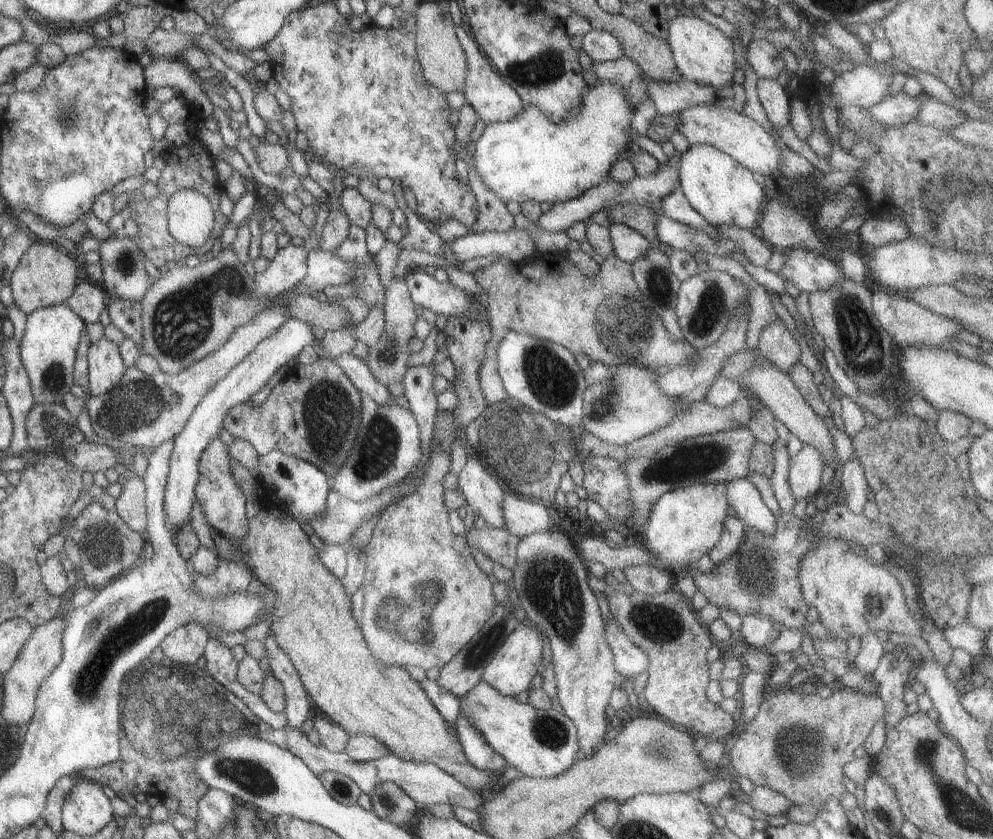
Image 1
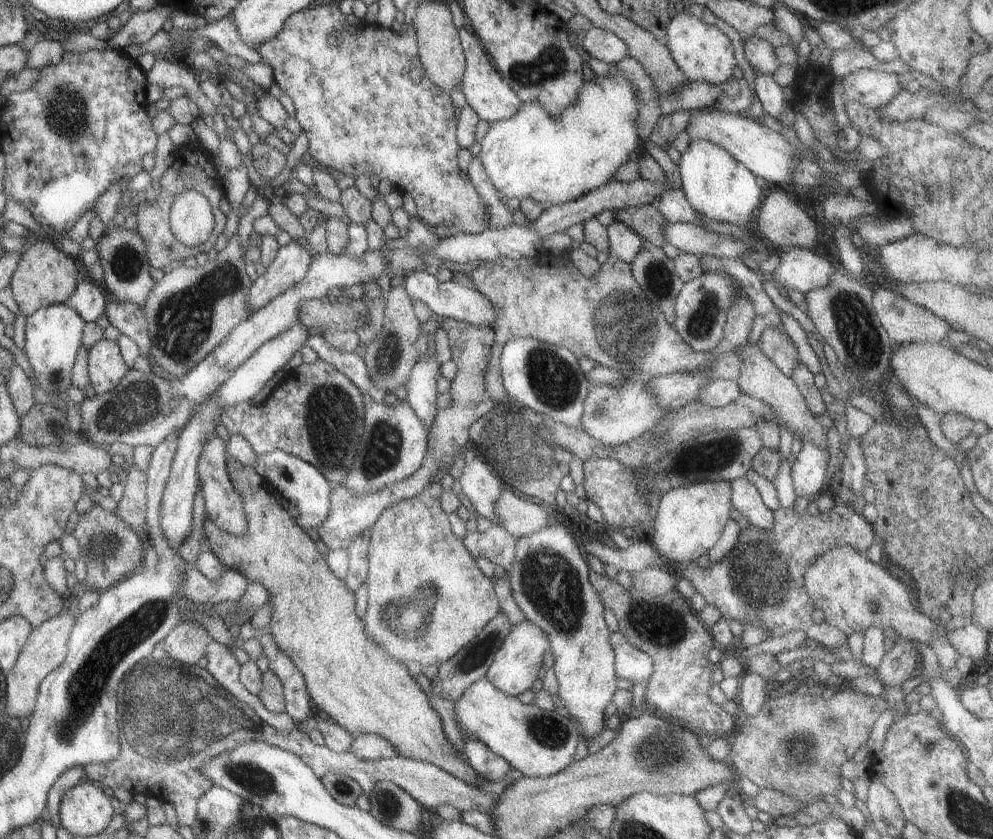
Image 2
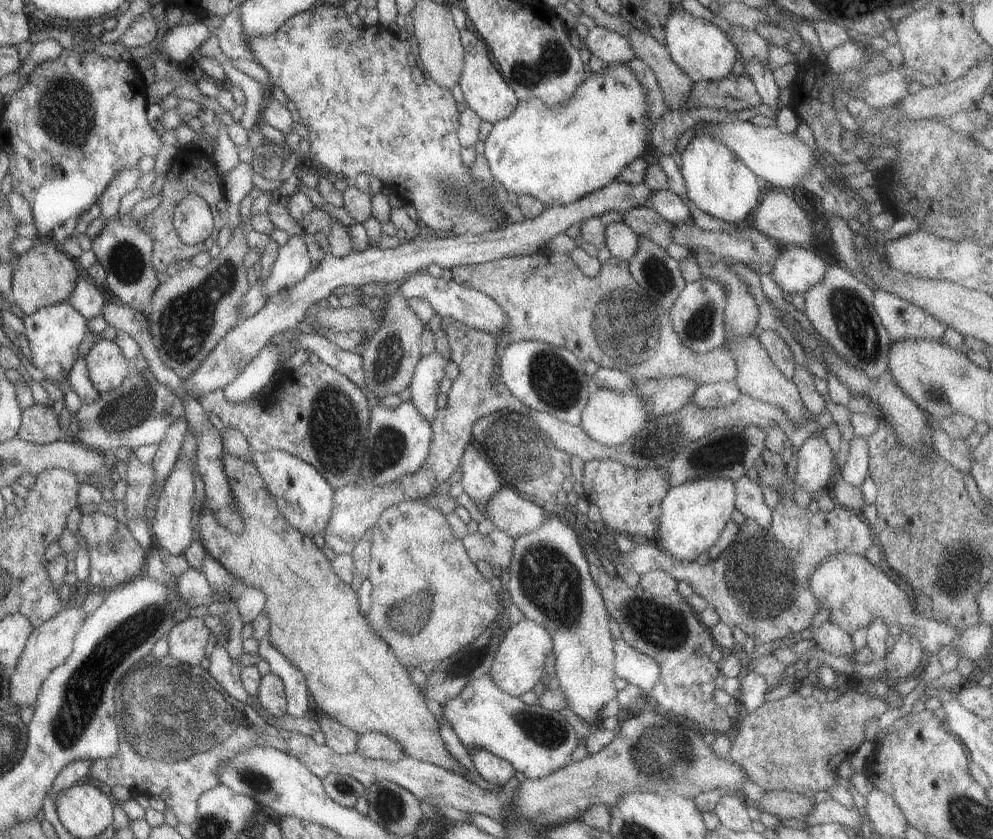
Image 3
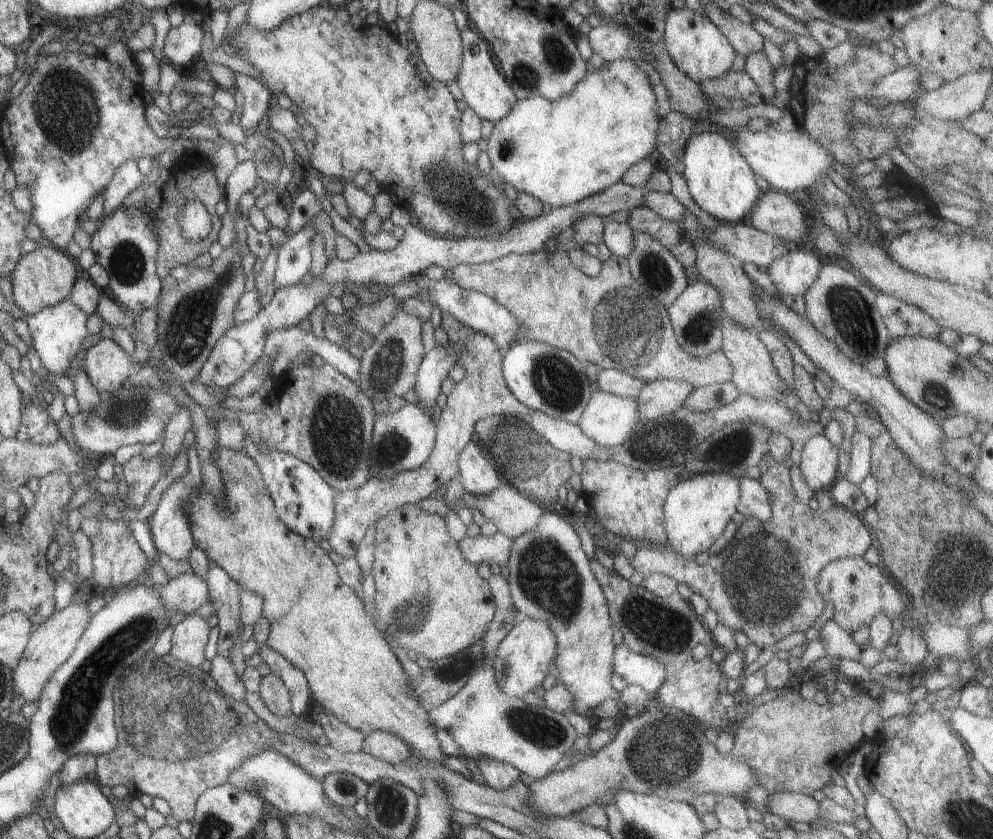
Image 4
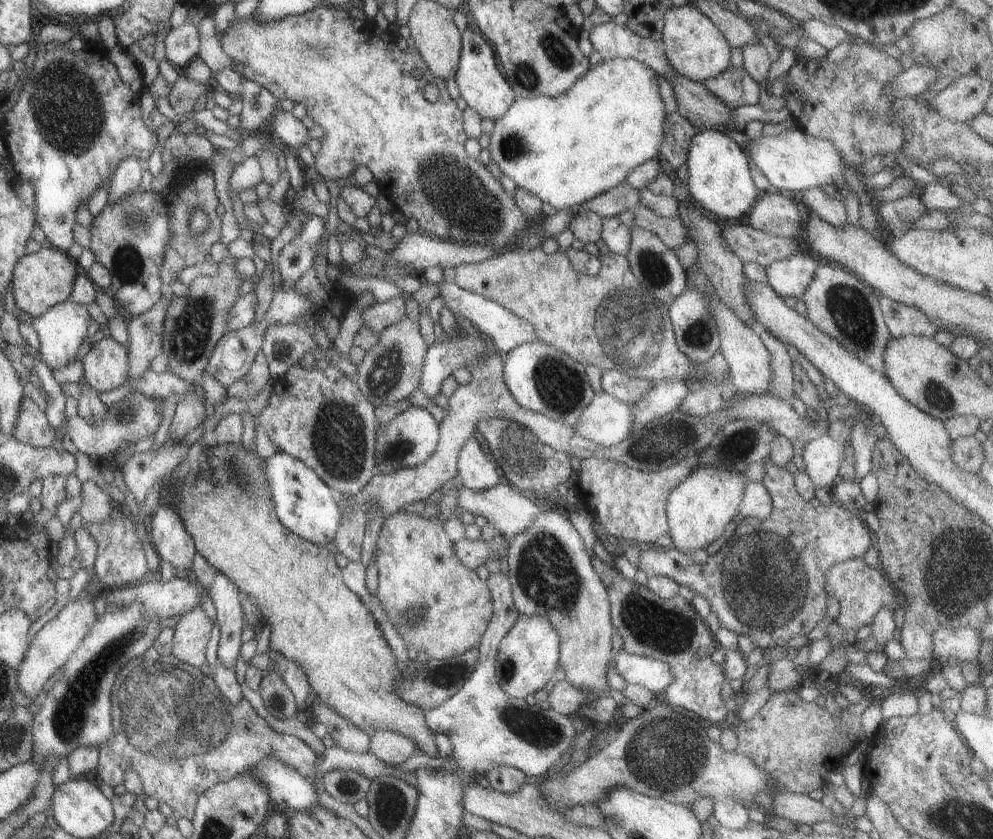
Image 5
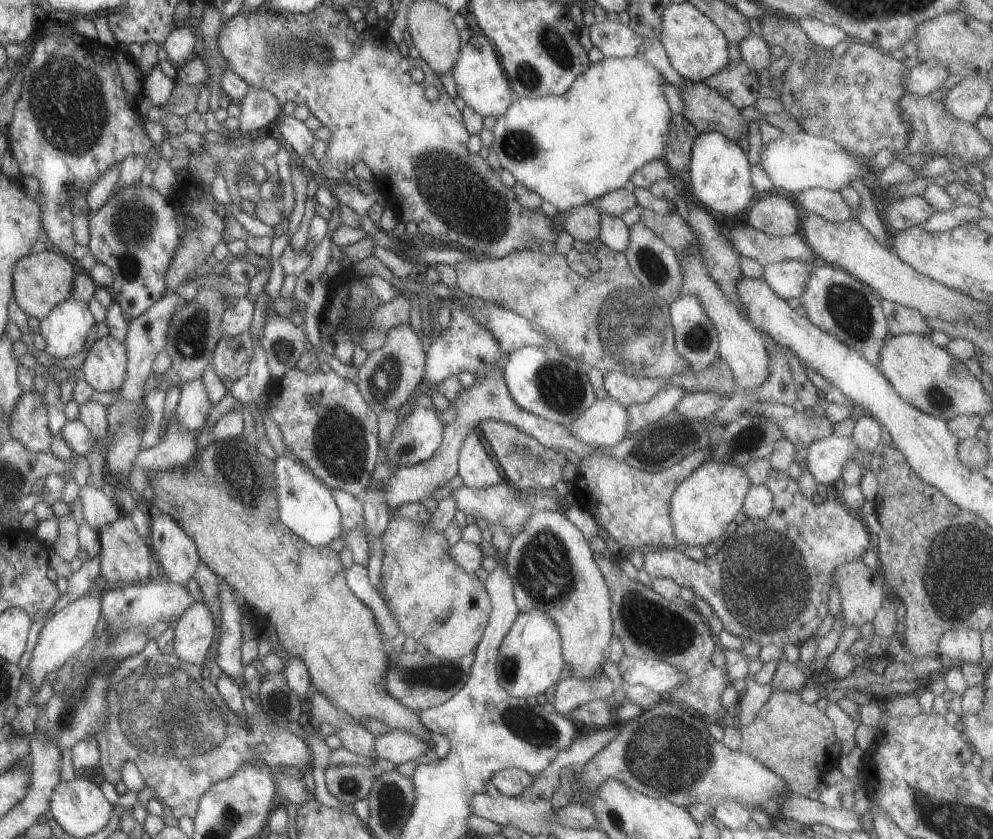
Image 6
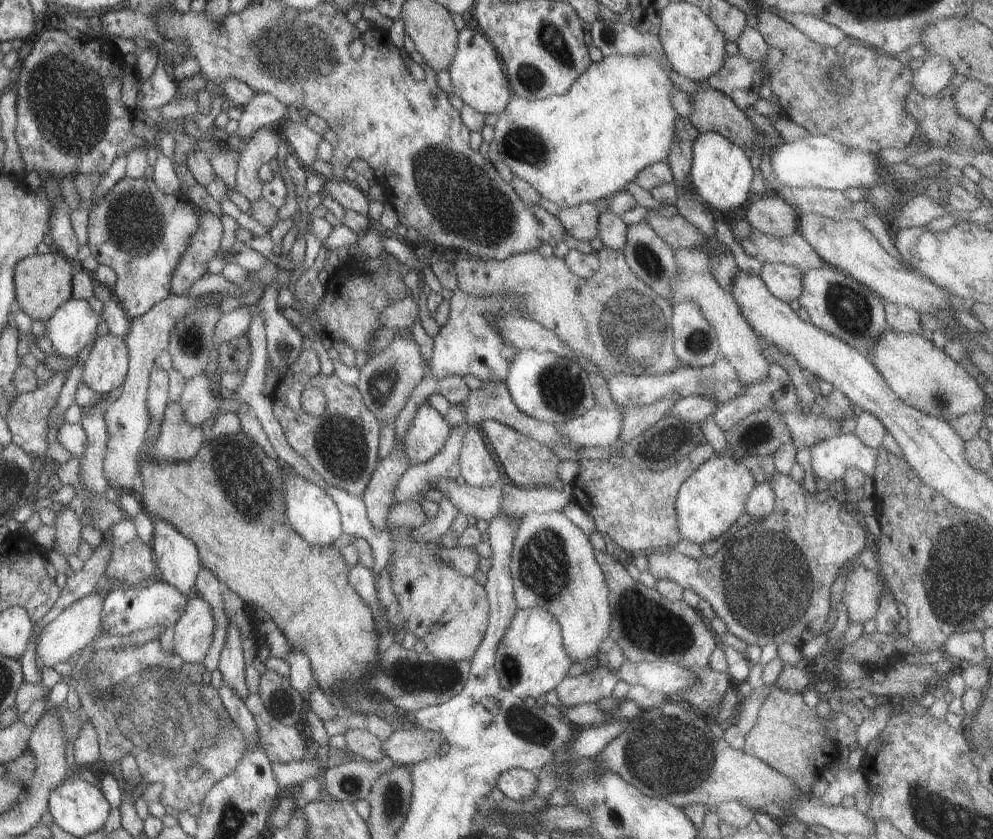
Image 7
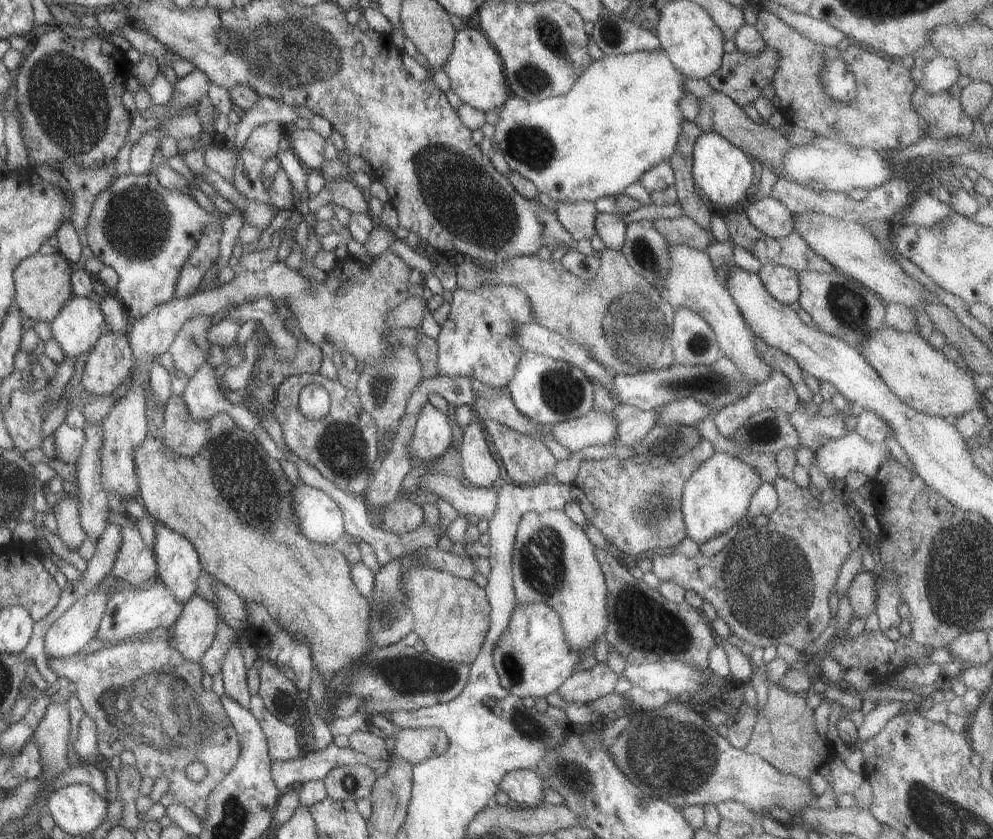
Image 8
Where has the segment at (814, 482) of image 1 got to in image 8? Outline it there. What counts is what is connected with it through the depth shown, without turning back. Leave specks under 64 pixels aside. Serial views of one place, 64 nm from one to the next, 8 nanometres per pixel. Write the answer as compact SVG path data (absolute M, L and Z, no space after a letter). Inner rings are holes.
M853 430L821 445L814 452L813 461L829 480L843 478L851 471L860 472L870 480L889 458L884 443L868 443Z

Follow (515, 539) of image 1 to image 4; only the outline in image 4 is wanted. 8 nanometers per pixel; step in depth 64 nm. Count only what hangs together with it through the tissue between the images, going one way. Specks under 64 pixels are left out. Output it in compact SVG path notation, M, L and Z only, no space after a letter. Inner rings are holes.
M497 531L493 536L465 536L458 541L463 560L477 566L481 562L491 564L495 562L499 566L505 565L511 548L512 539Z

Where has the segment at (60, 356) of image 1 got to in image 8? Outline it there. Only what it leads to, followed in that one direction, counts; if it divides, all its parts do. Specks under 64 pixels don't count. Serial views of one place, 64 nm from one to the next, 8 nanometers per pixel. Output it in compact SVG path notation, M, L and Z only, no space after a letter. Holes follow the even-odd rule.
M73 297L61 307L49 324L51 336L65 355L75 358L79 354L88 353L101 334L104 318L97 303L88 297Z

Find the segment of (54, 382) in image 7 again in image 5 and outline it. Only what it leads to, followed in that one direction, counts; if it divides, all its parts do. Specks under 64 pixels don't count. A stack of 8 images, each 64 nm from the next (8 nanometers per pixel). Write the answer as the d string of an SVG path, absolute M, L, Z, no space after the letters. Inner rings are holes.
M23 397L10 436L20 443L45 448L53 443L53 431L45 419L45 413L29 397Z

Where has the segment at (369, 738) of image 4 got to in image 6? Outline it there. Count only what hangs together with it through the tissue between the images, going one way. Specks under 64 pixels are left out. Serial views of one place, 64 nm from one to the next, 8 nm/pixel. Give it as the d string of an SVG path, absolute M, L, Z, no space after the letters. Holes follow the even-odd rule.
M391 729L374 740L376 756L388 760L396 767L421 754L429 755L432 750L432 742L430 748L419 737L397 729Z

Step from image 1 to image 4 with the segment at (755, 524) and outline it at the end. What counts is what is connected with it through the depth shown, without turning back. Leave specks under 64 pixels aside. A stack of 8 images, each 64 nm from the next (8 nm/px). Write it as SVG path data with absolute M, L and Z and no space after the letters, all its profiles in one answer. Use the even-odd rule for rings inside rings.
M747 476L739 480L739 500L736 511L744 517L755 518L759 522L765 522L770 517L767 491L759 481Z

